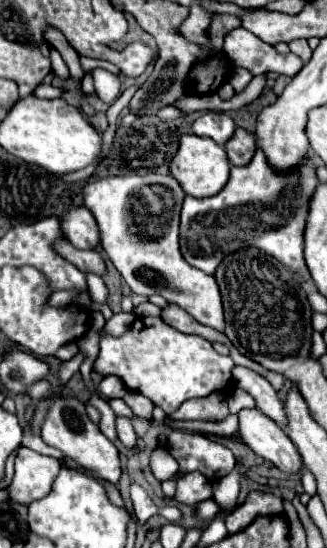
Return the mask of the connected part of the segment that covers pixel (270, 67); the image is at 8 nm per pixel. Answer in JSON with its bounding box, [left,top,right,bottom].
[224,27,302,75]

